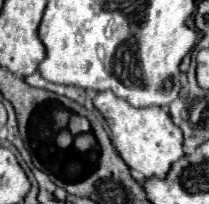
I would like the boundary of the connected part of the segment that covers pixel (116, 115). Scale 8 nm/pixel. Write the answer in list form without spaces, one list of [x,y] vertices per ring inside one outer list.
[[[100,92],[94,98],[94,106],[104,116],[106,124],[110,126],[112,144],[124,158],[124,162],[132,168],[142,172],[146,178],[166,178],[172,164],[184,156],[182,150],[182,130],[170,120],[168,112],[160,106],[152,108],[134,108],[126,100],[114,96],[112,92]]]

